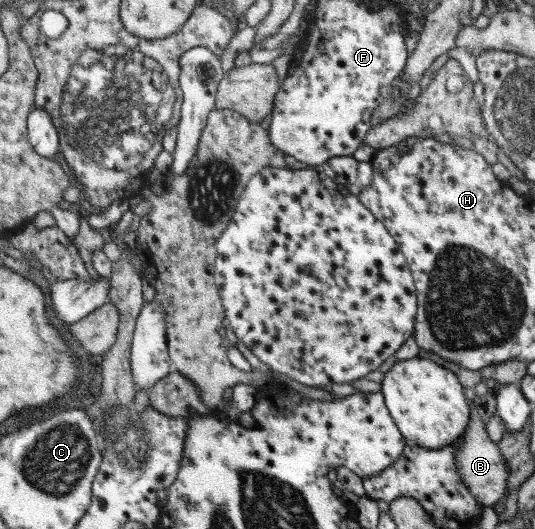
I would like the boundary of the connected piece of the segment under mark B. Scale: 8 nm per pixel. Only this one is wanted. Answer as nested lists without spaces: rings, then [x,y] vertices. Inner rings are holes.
[[[472,401],[468,406],[468,423],[465,426],[462,441],[459,442],[459,448],[455,452],[455,467],[458,470],[459,477],[463,479],[463,483],[467,485],[467,489],[471,491],[471,495],[483,503],[483,506],[492,507],[498,498],[506,492],[505,482],[508,475],[507,463],[501,457],[497,442],[490,440],[486,434],[486,429],[478,417]]]

